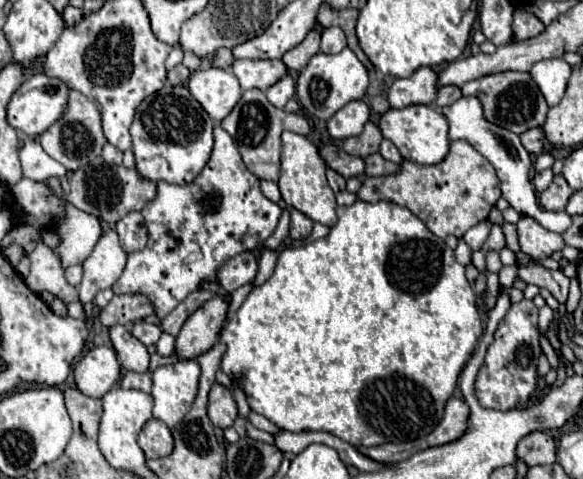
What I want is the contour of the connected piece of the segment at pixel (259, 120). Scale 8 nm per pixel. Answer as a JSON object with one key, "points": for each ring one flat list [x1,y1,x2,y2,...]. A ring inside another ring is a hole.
{"points":[[251,89,245,91,237,107,221,121,221,127,233,137,245,167,259,179,269,179,277,181,279,179,279,155,281,155,281,133,283,131,293,131,299,135,309,133,309,123,303,115,289,115,283,113,281,109,273,107,263,91]]}

